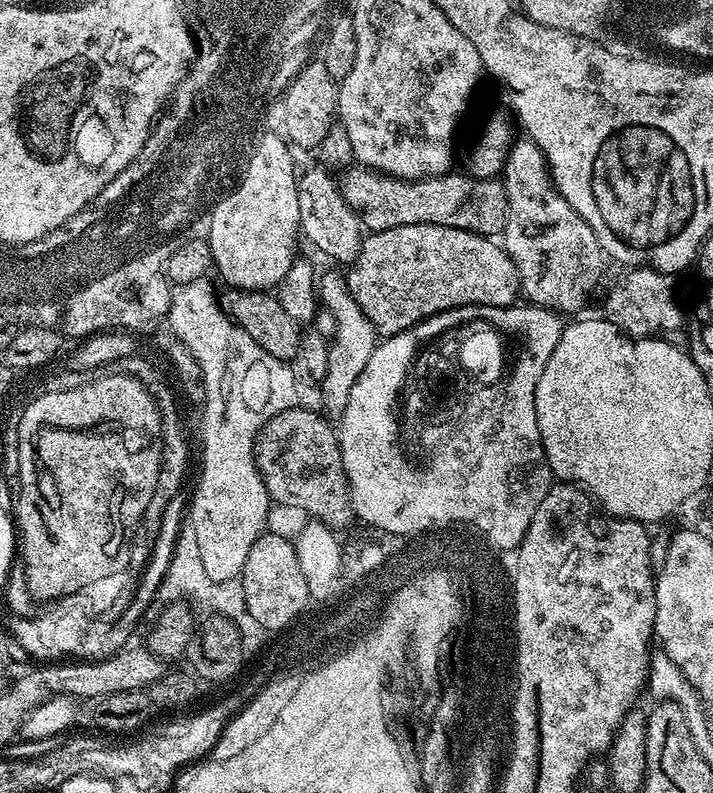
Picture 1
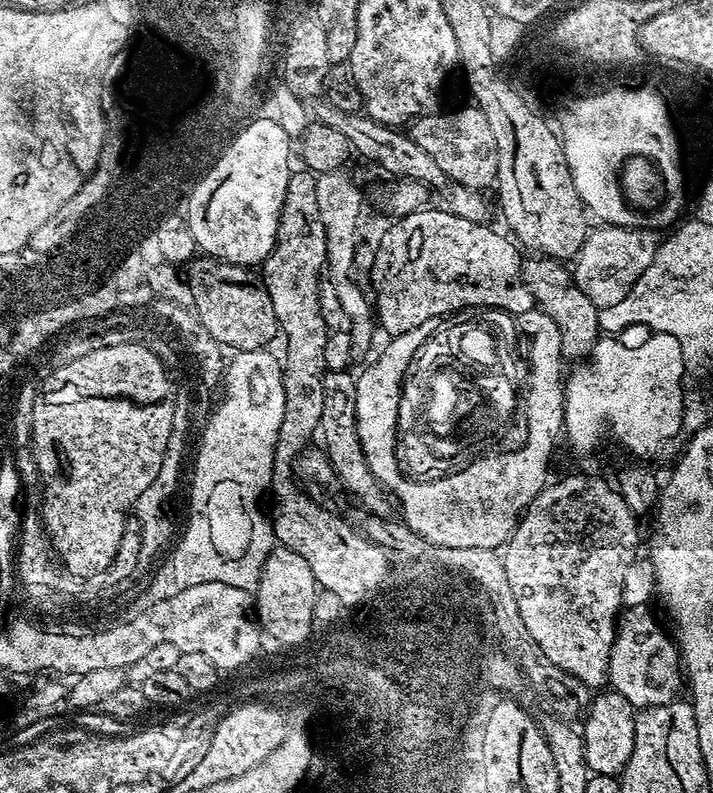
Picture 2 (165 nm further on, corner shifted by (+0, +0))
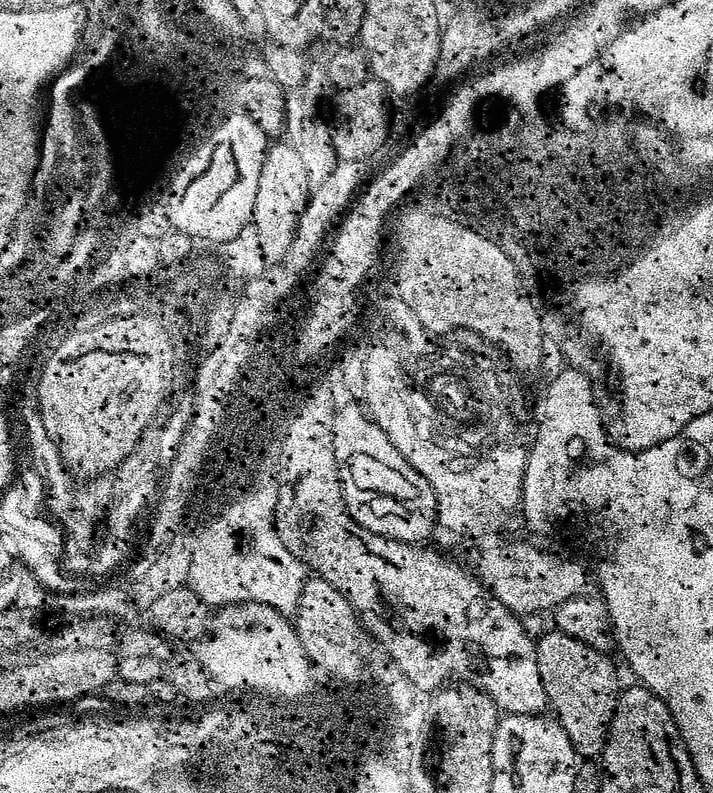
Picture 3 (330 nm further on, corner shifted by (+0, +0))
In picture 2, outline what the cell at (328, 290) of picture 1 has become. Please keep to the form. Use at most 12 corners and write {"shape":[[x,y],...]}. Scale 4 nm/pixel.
{"shape":[[346,170],[316,176],[326,231],[324,271],[350,322],[352,350],[369,348],[376,320],[353,282],[364,196]]}

